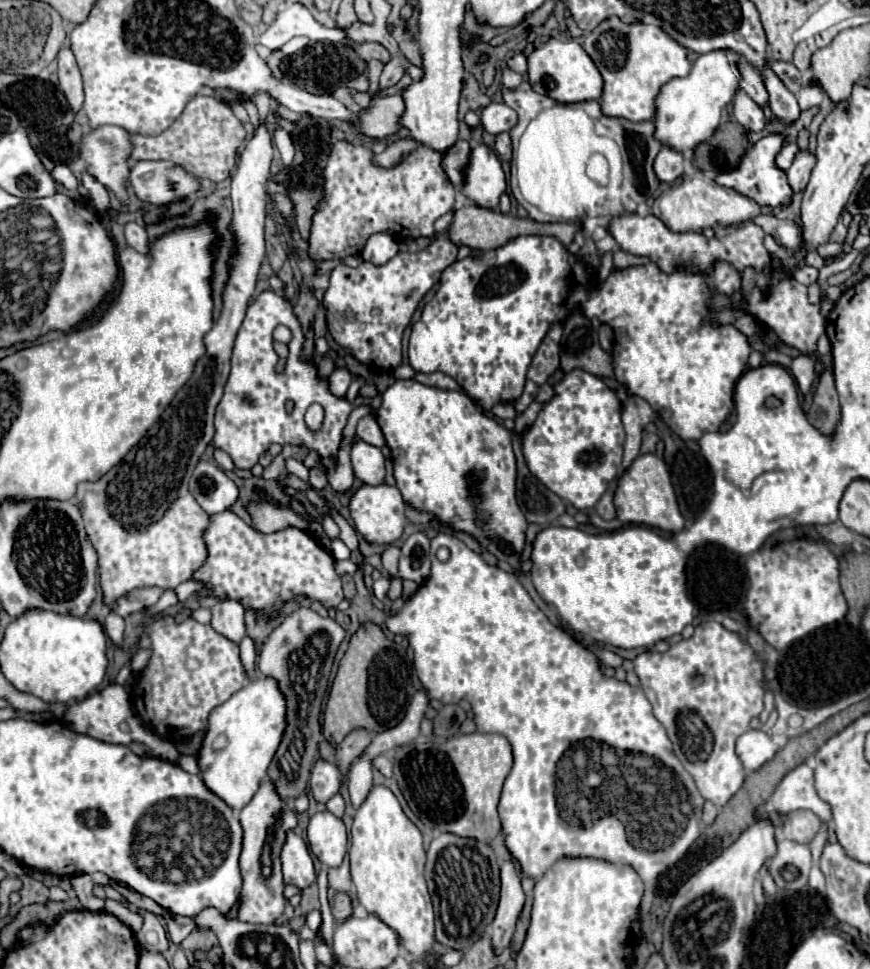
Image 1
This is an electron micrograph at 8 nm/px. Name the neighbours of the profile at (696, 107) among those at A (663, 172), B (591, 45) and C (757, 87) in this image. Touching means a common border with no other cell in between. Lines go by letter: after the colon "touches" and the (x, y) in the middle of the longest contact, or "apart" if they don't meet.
A: touches (674, 148)
B: touches (655, 101)
C: touches (740, 73)

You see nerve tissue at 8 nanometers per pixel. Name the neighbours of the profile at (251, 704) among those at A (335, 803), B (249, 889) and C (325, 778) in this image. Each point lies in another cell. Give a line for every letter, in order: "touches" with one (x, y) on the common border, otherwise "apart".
A: apart
B: touches (253, 795)
C: apart

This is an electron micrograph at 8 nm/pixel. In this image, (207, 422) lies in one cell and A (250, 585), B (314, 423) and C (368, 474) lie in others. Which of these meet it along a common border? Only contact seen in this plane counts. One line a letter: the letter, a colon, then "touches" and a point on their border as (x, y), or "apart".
A: touches (206, 548)
B: apart
C: apart

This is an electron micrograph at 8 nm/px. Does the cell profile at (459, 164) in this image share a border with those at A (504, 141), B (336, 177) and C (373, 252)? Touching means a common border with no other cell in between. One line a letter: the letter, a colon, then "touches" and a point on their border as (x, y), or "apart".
A: apart
B: touches (446, 174)
C: apart

